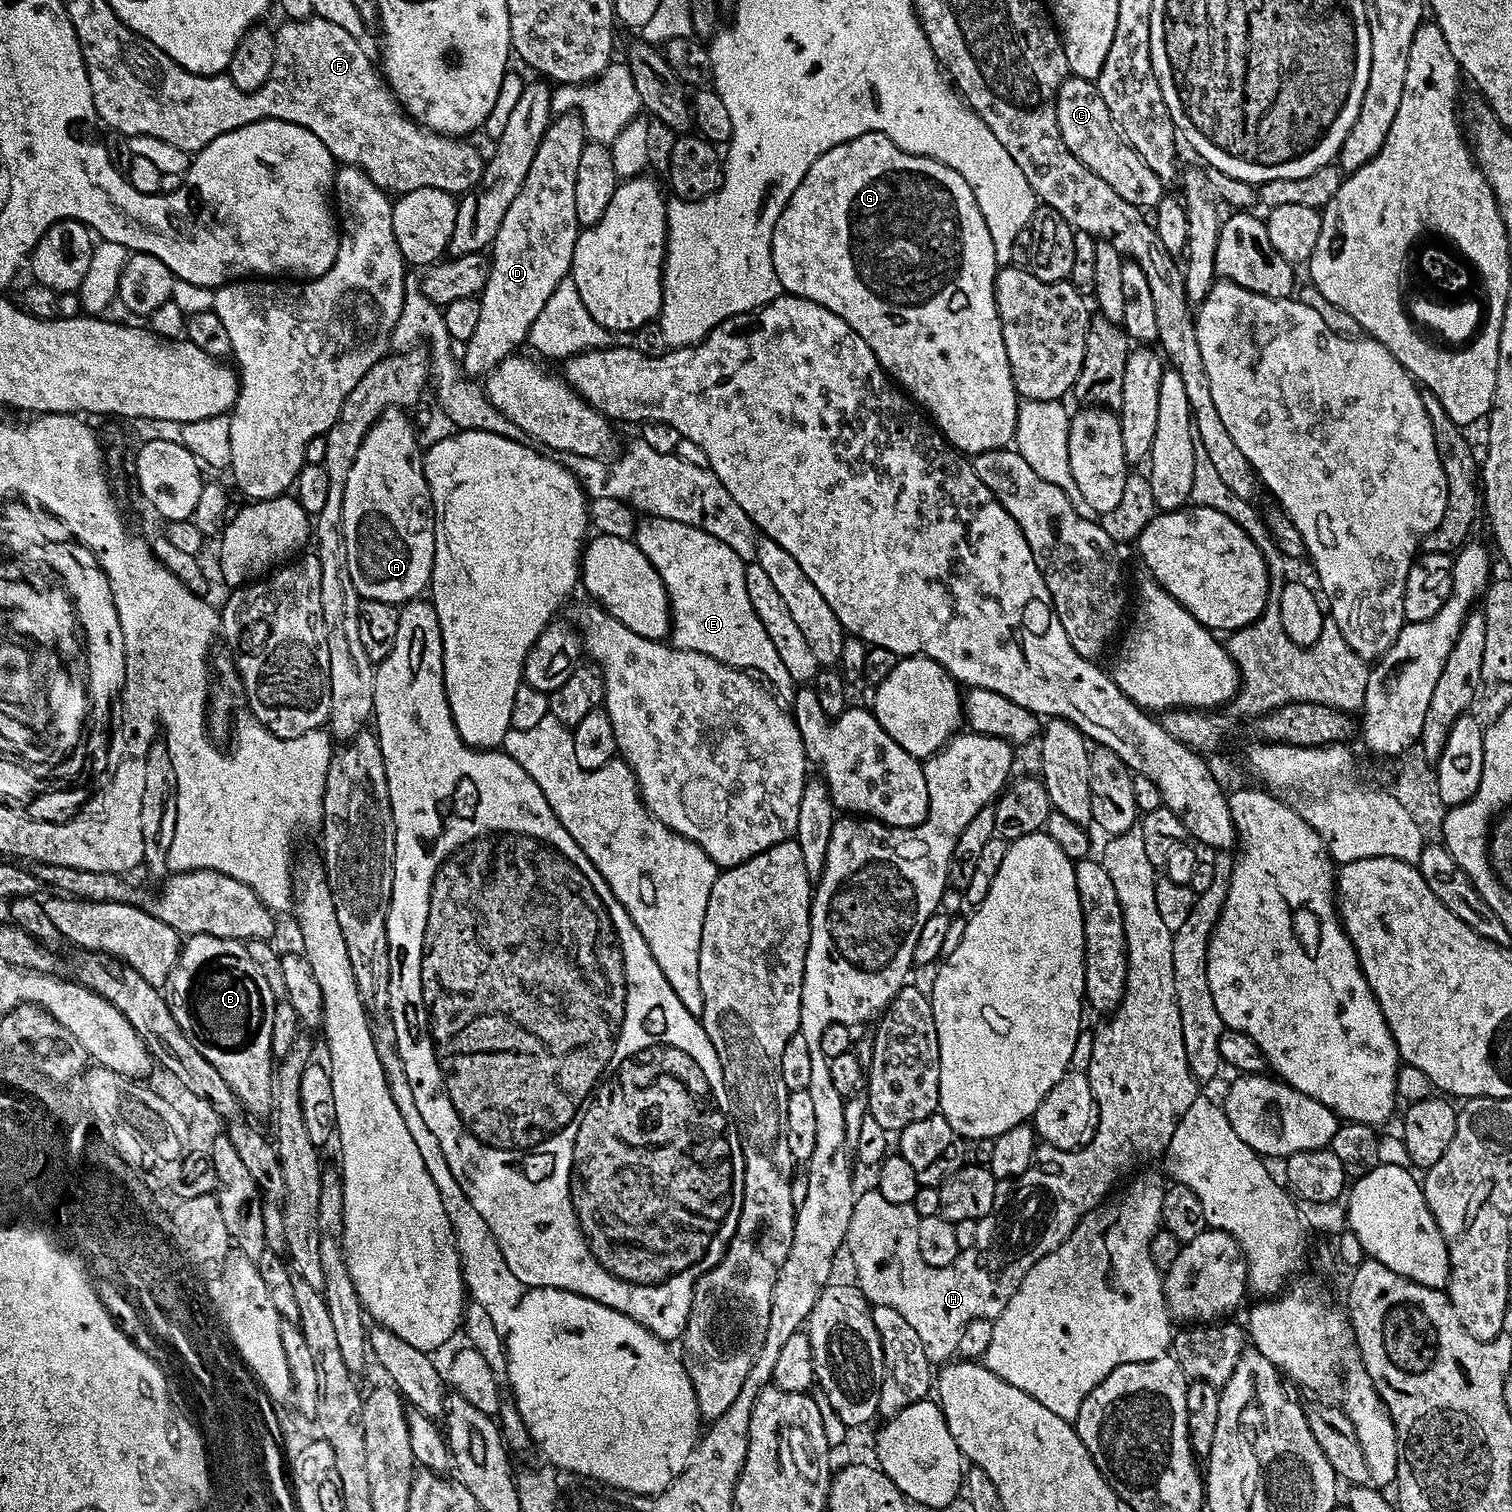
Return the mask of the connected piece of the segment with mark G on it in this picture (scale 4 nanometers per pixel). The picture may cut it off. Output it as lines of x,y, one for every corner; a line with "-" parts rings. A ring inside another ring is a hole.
863,132
850,142
842,142
834,146
834,150
826,150
826,154
822,154
822,158
818,158
818,162
806,170
806,178
798,182
798,190
794,190
782,214
778,214
772,235
772,261
781,289
789,296
801,296
810,302
818,302
818,306
826,306
826,310
838,314
838,318
846,321
860,335
862,342
874,350
885,373
927,413
931,423
943,432
945,440
957,452
995,452
997,448
1007,448
1013,443
1018,397
996,309
996,251
994,242
990,242
990,230
986,230
986,218
982,218
982,210
978,210
978,202
974,202
970,186
966,186
966,178
962,178
958,170
950,170
950,166
937,160
910,154
890,142
890,138
881,132

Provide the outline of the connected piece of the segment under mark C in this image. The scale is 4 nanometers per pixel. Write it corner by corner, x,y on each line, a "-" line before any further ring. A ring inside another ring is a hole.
1071,74
1065,76
1056,95
1056,117
1066,150
1070,150
1070,154
1074,154
1082,166
1098,174
1098,178
1102,178
1102,182
1106,182
1106,186
1118,194
1118,198
1126,198
1126,202
1141,210
1152,210
1166,196
1165,181
1160,180
1158,174
1146,166
1142,157
1124,143
1120,129
1110,118
1110,110
1106,110
1106,102
1102,102
1102,94
1094,80

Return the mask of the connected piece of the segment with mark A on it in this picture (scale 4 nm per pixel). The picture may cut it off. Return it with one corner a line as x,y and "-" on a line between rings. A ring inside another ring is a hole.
390,408
374,422
354,458
354,466
350,466
350,478
346,478
346,494
342,498
342,530
350,582
354,582
361,601
403,606
429,587
434,566
436,514
432,510
432,495
423,467
418,463
418,452
416,456
416,437
418,431
409,413

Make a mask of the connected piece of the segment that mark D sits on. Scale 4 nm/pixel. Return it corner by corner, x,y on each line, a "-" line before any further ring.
575,111
557,115
549,123
542,142
538,142
538,154
526,170
526,182
518,190
502,226
490,249
488,281
480,293
478,326
463,345
462,372
466,376
483,377
516,348
528,339
534,318
542,314
542,306
554,294
563,280
569,279
574,258
574,246
578,242
582,225
574,210
574,182
578,182
578,161
586,133
583,119

